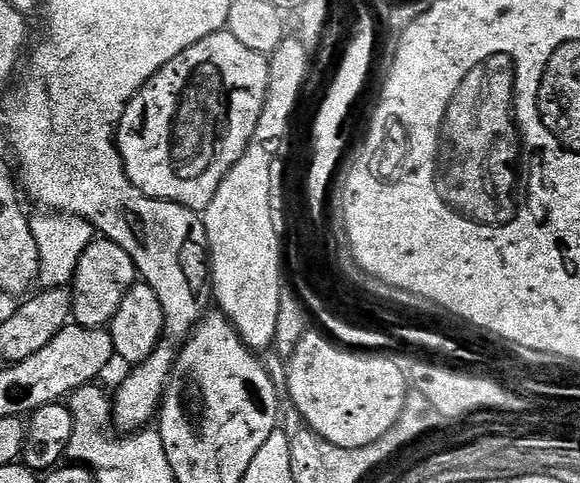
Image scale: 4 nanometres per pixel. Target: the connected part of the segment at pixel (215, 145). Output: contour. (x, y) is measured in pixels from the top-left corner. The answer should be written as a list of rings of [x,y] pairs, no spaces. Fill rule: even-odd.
[[[225,29],[196,41],[196,45],[172,57],[172,61],[161,67],[134,95],[116,128],[118,152],[132,185],[150,199],[178,203],[189,211],[205,212],[212,197],[216,197],[216,189],[220,189],[224,177],[232,165],[240,161],[256,133],[269,80],[269,58],[256,53],[256,49],[248,49],[248,45]]]

